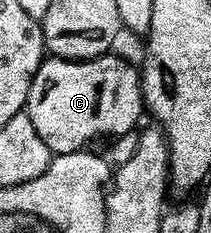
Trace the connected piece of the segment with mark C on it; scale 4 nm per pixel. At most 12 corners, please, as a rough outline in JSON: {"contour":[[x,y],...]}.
{"contour":[[115,53],[45,58],[26,114],[56,155],[137,130],[140,73]]}

